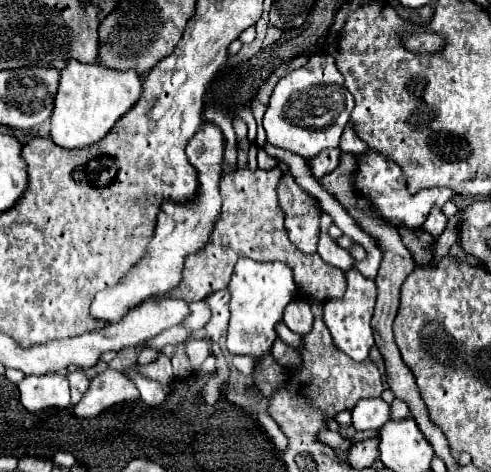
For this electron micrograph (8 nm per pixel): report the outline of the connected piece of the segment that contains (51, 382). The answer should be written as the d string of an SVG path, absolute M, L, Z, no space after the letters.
M60 374L26 376L18 384L18 388L20 388L20 402L30 412L70 406L70 390L66 376Z

